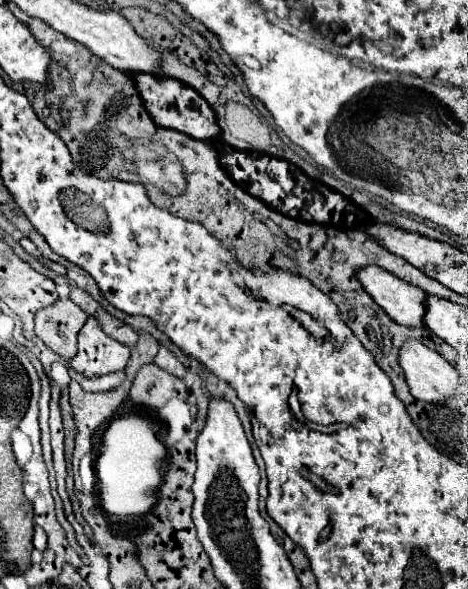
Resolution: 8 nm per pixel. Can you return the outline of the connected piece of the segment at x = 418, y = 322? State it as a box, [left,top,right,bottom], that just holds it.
[358,266,426,328]

